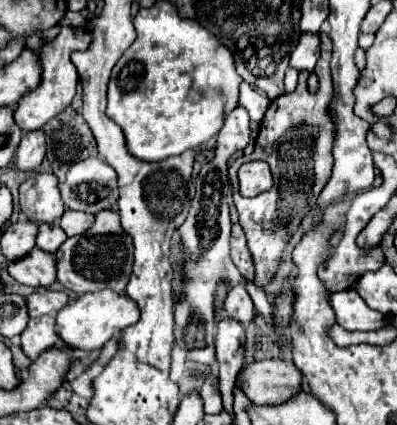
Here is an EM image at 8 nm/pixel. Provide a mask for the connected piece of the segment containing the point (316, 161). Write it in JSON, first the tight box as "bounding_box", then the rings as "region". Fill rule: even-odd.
{"bounding_box":[230,34,332,290],"region":[[[322,34],[322,56],[314,68],[320,80],[318,92],[310,94],[306,90],[308,72],[300,72],[296,92],[278,96],[274,102],[270,102],[266,116],[260,124],[254,152],[242,158],[242,160],[258,160],[258,158],[266,160],[272,170],[274,186],[268,192],[258,194],[256,198],[242,200],[242,196],[238,196],[238,184],[236,184],[238,164],[230,168],[234,206],[240,216],[240,226],[246,232],[246,244],[256,268],[254,284],[262,290],[274,280],[288,240],[298,230],[302,218],[314,210],[316,198],[332,172],[332,120],[328,120],[328,100],[332,98],[330,52],[332,52],[332,42],[326,34]]]}

